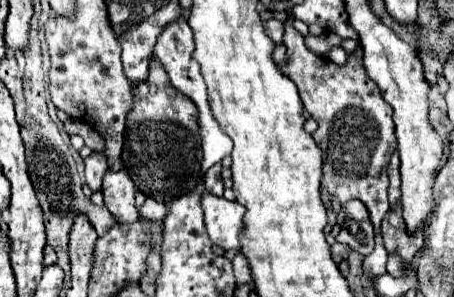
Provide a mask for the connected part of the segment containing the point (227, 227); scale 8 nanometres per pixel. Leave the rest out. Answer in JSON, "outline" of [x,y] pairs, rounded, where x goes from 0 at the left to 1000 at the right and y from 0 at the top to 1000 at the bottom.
{"outline":[[[454,650],[445,663],[449,758],[463,811],[489,838],[529,838],[524,785],[533,778],[537,697],[524,677],[502,677]]]}

